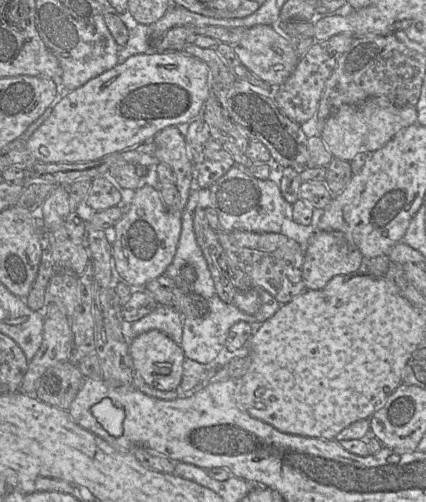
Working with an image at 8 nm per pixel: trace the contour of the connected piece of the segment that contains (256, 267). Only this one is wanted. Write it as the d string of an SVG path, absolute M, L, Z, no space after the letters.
M213 208L205 209L205 215L209 226L217 232L227 255L230 278L237 290L264 289L281 304L286 304L306 289L302 279L304 250L296 241L289 238L285 244L273 251L242 247L230 240L228 232L222 229L217 212Z

